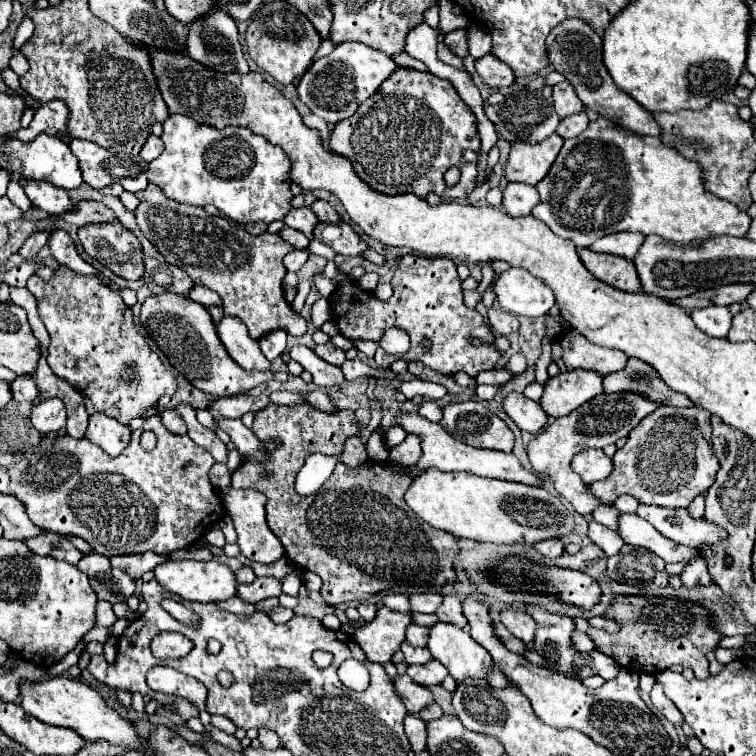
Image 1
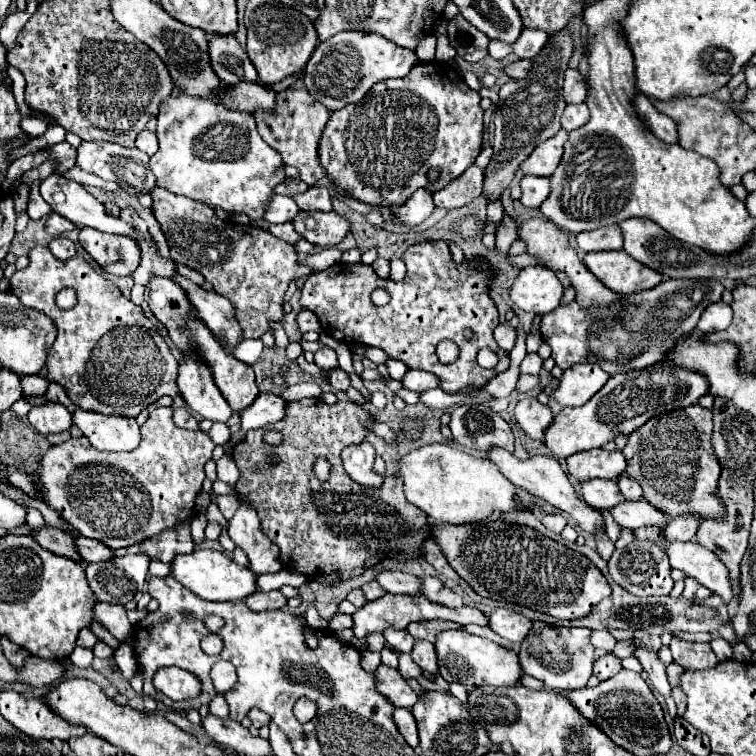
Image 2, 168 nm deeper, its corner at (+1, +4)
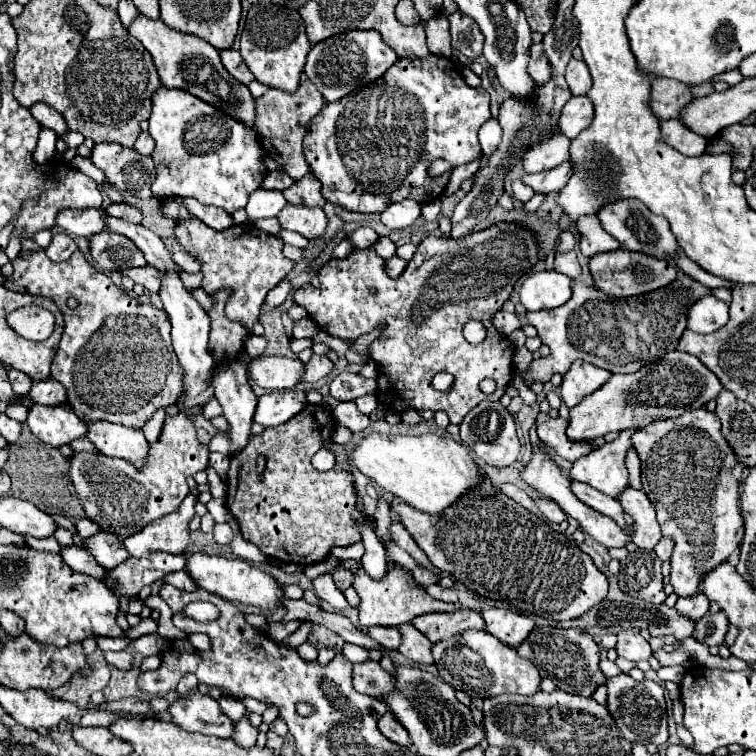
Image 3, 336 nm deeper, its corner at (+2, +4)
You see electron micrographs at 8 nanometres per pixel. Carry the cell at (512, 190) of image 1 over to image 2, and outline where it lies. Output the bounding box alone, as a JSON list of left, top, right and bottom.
[521,177,549,207]

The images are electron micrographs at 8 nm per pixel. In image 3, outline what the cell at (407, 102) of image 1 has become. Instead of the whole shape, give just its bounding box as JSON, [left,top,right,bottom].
[304,55,490,213]

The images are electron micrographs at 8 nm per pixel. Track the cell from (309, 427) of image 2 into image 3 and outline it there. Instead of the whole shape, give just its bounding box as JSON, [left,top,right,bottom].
[226,403,372,567]

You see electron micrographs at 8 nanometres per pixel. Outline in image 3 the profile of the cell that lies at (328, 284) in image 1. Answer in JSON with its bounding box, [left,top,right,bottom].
[174,217,296,331]

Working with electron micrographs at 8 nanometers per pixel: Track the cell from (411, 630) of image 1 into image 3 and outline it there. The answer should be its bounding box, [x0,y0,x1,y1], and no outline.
[412,609,484,643]

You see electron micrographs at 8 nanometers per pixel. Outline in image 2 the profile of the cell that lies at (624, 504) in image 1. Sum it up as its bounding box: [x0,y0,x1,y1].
[617,477,643,501]

